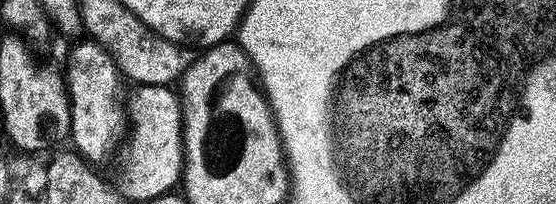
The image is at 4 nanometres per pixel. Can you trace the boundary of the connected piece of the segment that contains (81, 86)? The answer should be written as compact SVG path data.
M79 40L71 50L71 55L67 58L65 65L65 81L67 83L67 99L71 101L71 133L70 141L74 149L82 154L88 162L100 164L115 150L115 145L119 141L124 141L129 130L128 111L125 109L125 92L123 94L124 83L121 81L120 70L109 52L104 46L90 40Z

